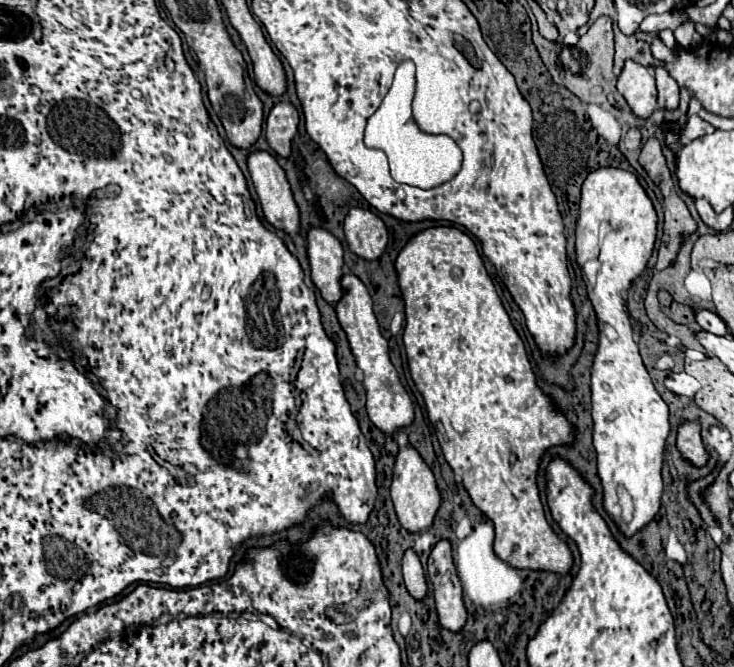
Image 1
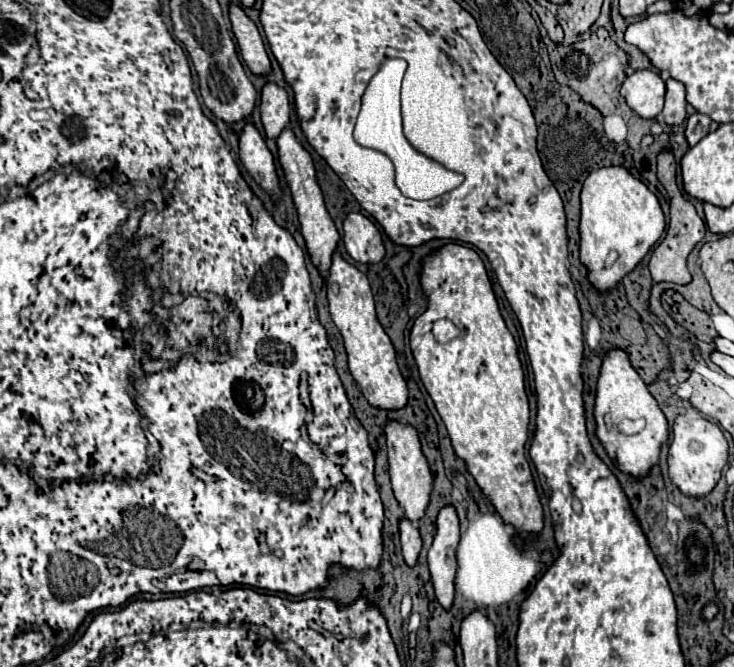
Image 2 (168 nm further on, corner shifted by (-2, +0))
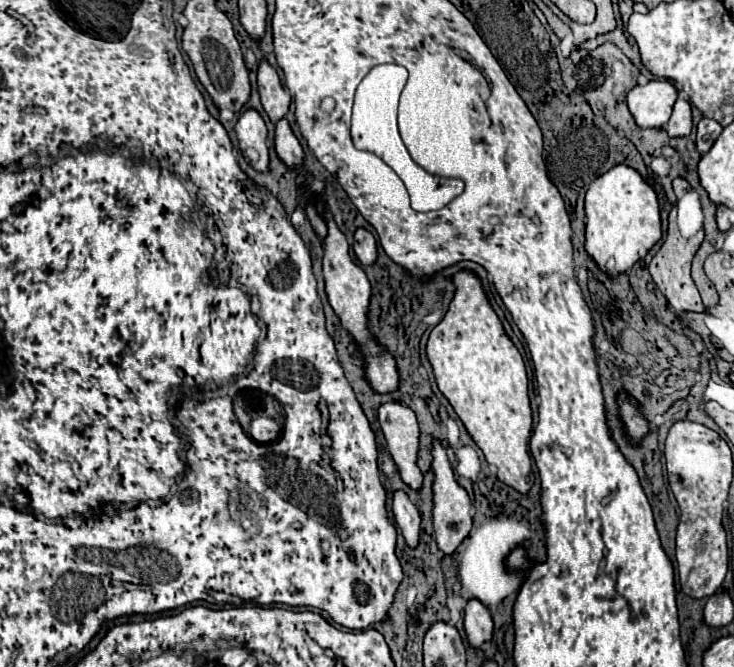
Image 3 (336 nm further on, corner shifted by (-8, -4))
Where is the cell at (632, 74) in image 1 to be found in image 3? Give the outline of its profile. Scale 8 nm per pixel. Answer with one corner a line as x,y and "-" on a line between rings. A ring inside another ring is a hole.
667,79
637,85
627,93
627,107
639,127
663,127
677,99
677,89

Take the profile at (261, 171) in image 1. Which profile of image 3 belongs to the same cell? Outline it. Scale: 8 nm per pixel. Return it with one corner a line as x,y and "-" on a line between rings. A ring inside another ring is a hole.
249,109
245,111
237,125
237,139
239,139
239,149
245,159
249,159
249,165
255,171
269,171
269,149
267,149
267,127
263,117

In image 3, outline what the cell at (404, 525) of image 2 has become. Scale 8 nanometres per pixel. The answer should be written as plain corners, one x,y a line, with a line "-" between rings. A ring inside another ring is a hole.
397,491
393,497
393,513
407,547
417,549
421,537
421,515
419,509
409,501
409,497
403,491

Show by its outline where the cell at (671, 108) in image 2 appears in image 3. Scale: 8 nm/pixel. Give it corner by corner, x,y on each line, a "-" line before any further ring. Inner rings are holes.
679,97
675,107
673,107
673,115
665,127
669,137
685,137
691,133
693,121
691,121
691,105
687,99

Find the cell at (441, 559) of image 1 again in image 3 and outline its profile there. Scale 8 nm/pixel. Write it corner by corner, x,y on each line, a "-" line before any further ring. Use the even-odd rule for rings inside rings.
433,441
433,471
435,471
435,483
433,483
433,527
435,527
435,539
439,545
439,551
443,555
453,555
455,549
461,545
461,541
469,535
471,531
471,501
467,491
455,481
453,477
453,467
447,459
447,451

